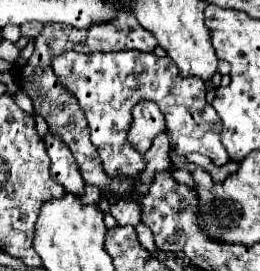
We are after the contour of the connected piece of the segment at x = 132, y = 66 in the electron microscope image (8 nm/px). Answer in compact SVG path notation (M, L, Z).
M123 50L123 52L93 52L93 54L79 54L79 52L65 52L61 56L57 56L53 60L53 72L57 74L59 82L77 98L89 130L91 130L91 142L93 146L99 150L99 156L103 160L103 170L109 176L123 176L129 174L133 178L139 176L139 172L145 168L143 156L133 150L127 142L127 130L129 130L129 122L131 122L131 108L139 102L139 100L153 100L157 102L157 106L161 108L165 120L167 120L167 132L169 132L169 140L171 146L179 152L179 154L189 154L189 152L199 152L209 156L215 164L225 164L229 162L229 154L225 150L225 146L221 144L221 118L217 116L217 112L207 104L205 100L205 84L201 78L197 76L181 76L177 64L171 62L169 56L159 58L155 54L147 54L147 52L139 52L139 50Z

